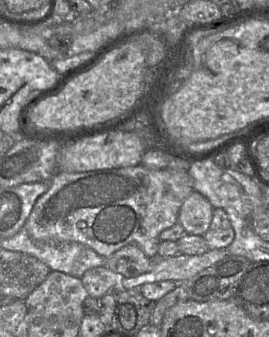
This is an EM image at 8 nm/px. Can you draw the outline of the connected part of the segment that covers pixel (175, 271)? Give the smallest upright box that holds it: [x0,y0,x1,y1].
[122,249,227,289]

